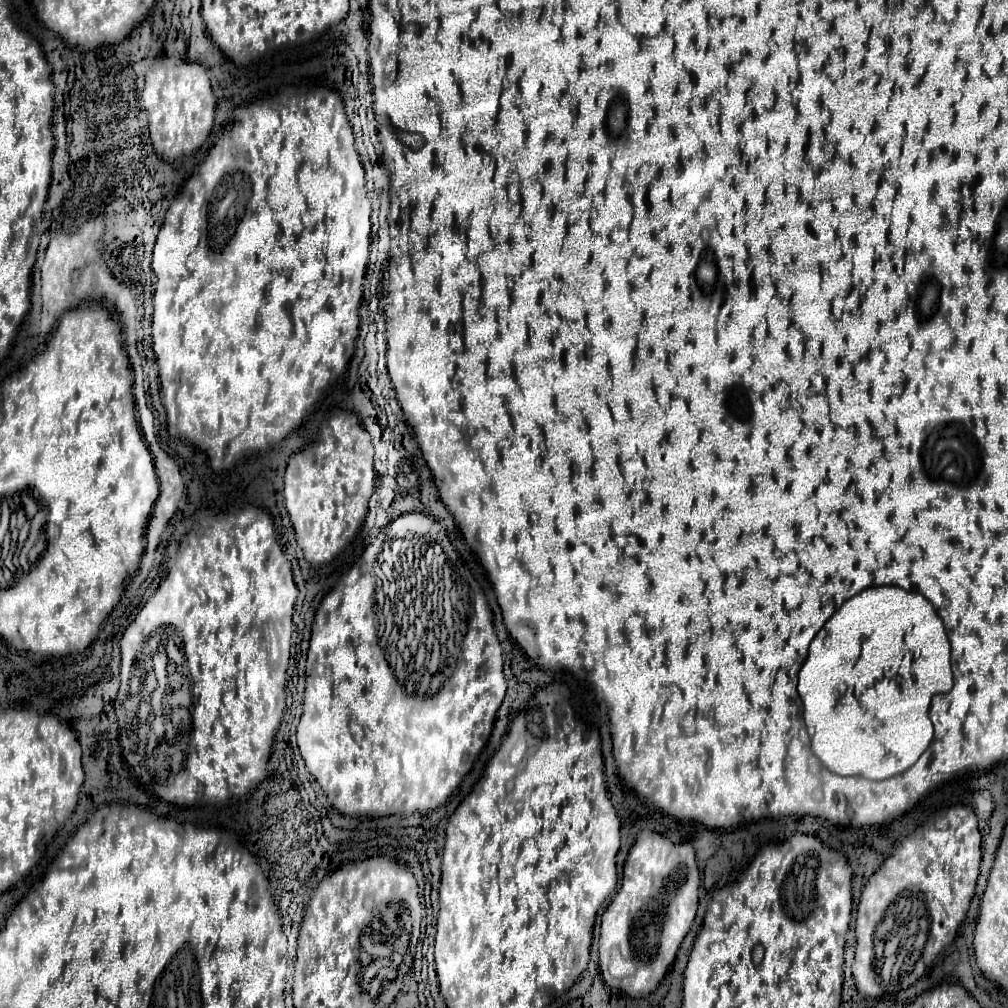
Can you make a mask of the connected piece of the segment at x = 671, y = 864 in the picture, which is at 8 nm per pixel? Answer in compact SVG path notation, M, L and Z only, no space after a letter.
M654 831L638 833L624 861L622 887L602 915L600 971L608 987L624 991L630 997L646 997L656 989L658 981L664 977L664 973L672 965L678 953L678 947L696 917L698 887L700 887L700 873L698 873L696 853L690 843L672 843L670 839Z

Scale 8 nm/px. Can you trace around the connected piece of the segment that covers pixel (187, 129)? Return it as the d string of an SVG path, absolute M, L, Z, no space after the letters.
M158 57L150 67L150 73L146 73L146 87L142 97L148 111L152 145L164 161L172 163L178 157L194 153L202 147L214 125L216 109L216 97L212 93L206 67L202 67L198 61Z

